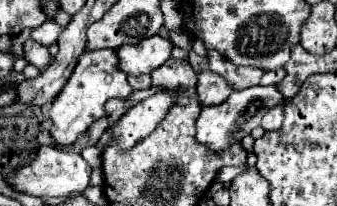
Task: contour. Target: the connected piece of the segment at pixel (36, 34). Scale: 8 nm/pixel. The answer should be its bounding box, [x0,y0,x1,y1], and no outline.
[31,20,63,46]

